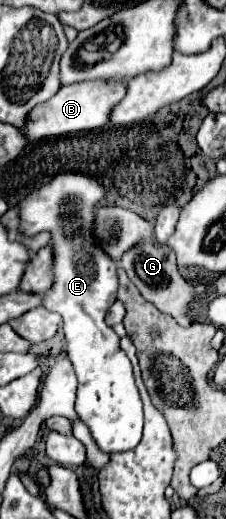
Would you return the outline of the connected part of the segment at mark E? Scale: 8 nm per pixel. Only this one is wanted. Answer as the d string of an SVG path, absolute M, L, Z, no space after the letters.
M61 173L55 175L49 183L33 187L31 193L17 203L17 209L21 219L19 231L23 235L31 237L41 231L51 233L53 285L47 289L47 293L43 293L43 307L63 317L67 353L79 379L75 411L81 417L81 421L91 429L91 435L97 441L99 449L105 453L117 453L117 451L127 451L139 443L143 431L143 407L131 373L131 361L121 351L117 333L105 323L105 313L117 299L119 281L117 281L117 263L99 247L95 239L95 215L97 215L97 205L101 203L103 197L105 193L97 179L83 173Z

